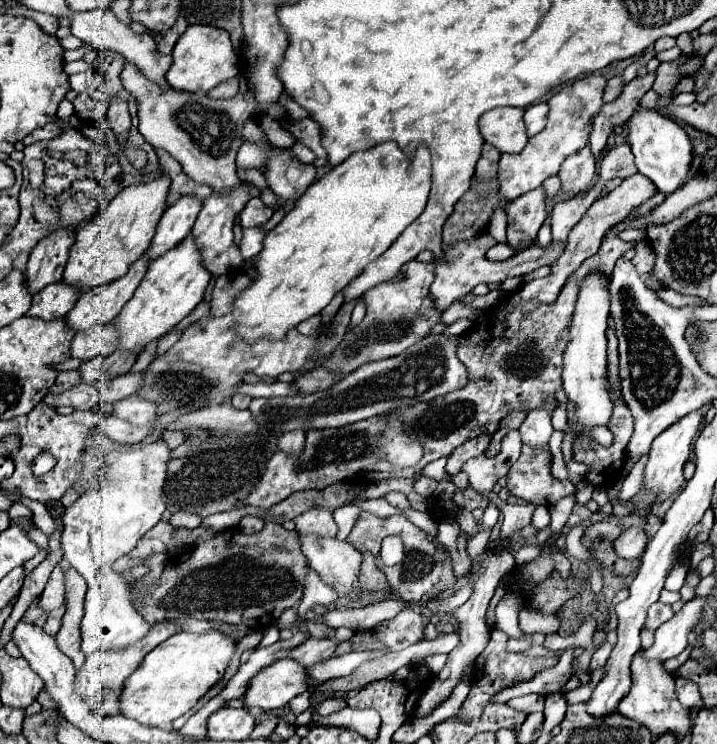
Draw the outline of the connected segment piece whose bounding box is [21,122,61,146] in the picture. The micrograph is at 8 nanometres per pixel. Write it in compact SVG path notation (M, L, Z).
M47 122L43 128L31 132L29 136L25 136L25 138L21 140L21 144L23 144L23 146L29 146L29 144L35 144L35 142L41 142L41 140L53 140L53 138L57 138L59 134L61 134L61 126L59 126L57 122Z

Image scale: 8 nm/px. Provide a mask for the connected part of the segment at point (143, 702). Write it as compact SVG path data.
M177 632L167 638L155 650L151 650L139 668L127 676L125 686L119 696L119 714L137 720L147 726L169 726L173 720L183 716L195 706L195 702L223 676L231 656L235 652L235 642L221 632L191 634Z

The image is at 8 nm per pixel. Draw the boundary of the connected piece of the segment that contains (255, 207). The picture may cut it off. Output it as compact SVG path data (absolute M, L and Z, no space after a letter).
M251 198L239 214L241 228L259 228L273 216L273 208L265 206L261 198Z

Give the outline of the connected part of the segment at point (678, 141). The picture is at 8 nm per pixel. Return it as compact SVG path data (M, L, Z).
M643 106L635 108L625 128L627 128L627 142L635 156L637 170L649 180L653 180L659 192L665 192L665 194L675 192L683 182L683 178L689 174L689 166L691 166L689 162L693 158L687 132L673 118L663 116L659 110L649 110Z

